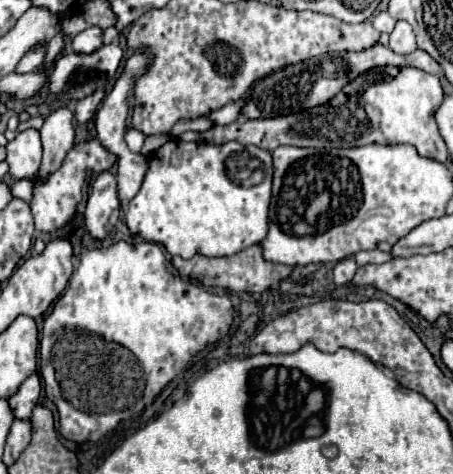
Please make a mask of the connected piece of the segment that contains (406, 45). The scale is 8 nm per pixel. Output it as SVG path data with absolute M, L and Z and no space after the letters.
M397 21L395 29L393 29L393 33L391 33L389 47L391 47L395 53L401 53L401 55L407 55L407 53L411 53L411 51L417 49L413 27L411 27L407 21Z

